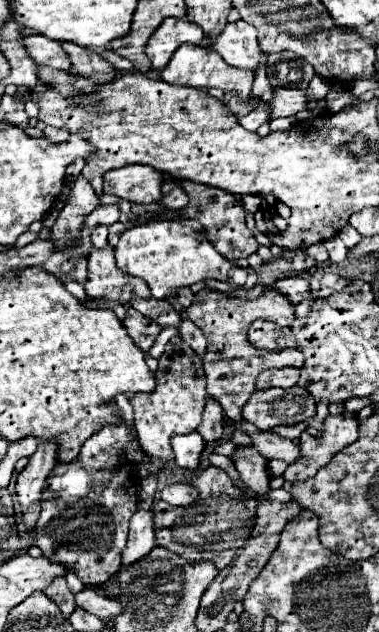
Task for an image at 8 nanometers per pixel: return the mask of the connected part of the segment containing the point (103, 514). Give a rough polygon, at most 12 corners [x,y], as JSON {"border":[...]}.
{"border":[[106,425],[42,491],[36,547],[102,587],[138,511],[128,427]]}

